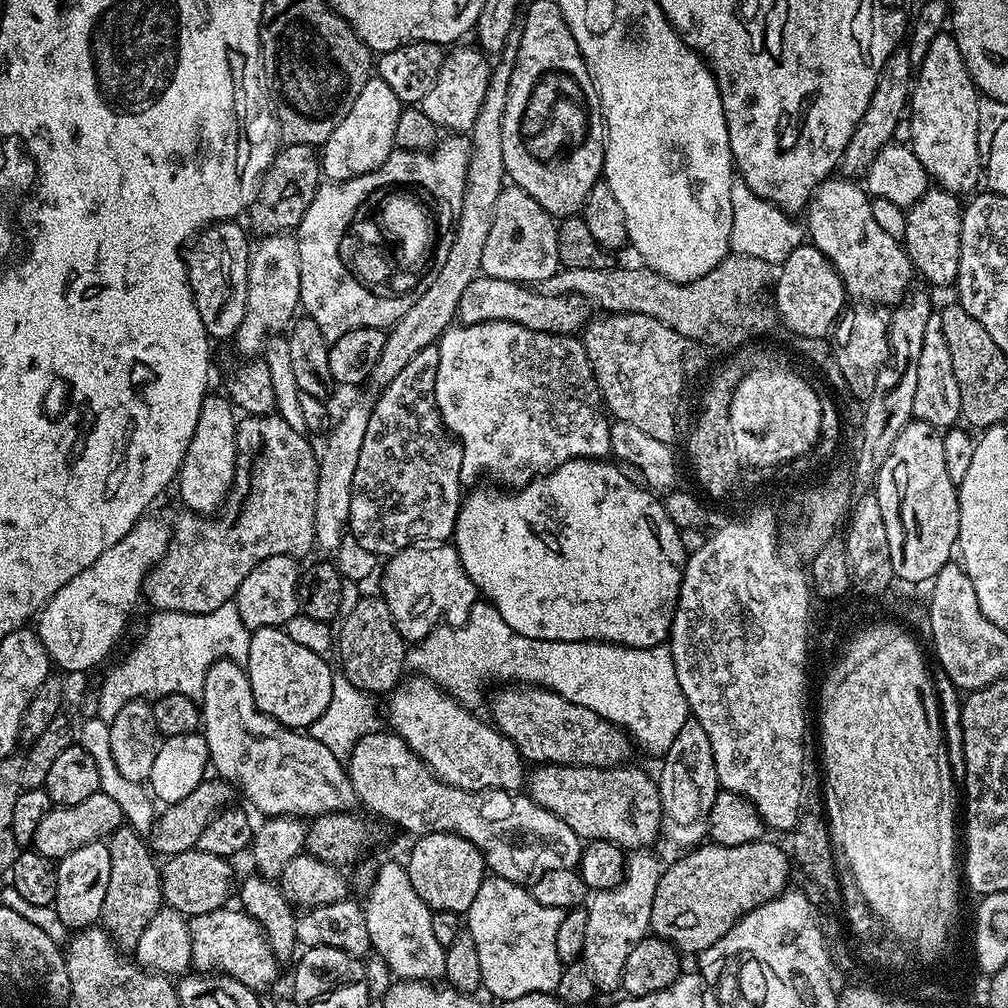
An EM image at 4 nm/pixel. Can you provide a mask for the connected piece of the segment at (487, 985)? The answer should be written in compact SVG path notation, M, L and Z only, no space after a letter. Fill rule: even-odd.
M495 874L484 879L466 913L466 931L474 938L474 946L478 946L478 966L482 970L480 983L483 991L496 996L497 1001L522 998L535 992L555 993L562 965L554 941L558 934L558 926L562 926L564 914L563 908L539 904L527 887Z

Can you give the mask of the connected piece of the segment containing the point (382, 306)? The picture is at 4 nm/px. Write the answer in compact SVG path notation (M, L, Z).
M393 158L381 168L353 180L321 183L314 202L310 202L310 210L306 210L300 227L295 229L300 263L300 303L307 316L322 326L322 334L330 342L355 328L388 330L408 314L410 306L414 306L412 300L372 300L360 284L352 284L352 280L348 280L348 272L344 272L344 268L340 268L340 260L336 260L336 240L340 240L344 220L352 216L352 208L364 200L364 192L368 192L368 188L376 188L376 184L384 184L384 180L404 176L407 164L407 159Z

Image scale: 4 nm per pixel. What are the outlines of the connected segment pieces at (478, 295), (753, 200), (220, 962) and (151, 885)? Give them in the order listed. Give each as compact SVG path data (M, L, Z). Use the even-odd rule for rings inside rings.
M481 274L472 279L470 286L466 286L466 290L462 290L458 320L461 324L505 320L539 332L572 334L589 319L584 304L585 301L576 294L545 294L543 291L533 290L523 284L516 284L513 280L490 278Z
M736 178L730 190L732 203L732 229L730 230L731 251L743 258L762 258L765 266L783 265L786 257L802 243L802 228L795 224L793 217L781 208L777 208L770 200L762 199L758 194Z
M225 906L210 914L198 914L188 920L192 968L204 974L223 974L253 990L261 990L276 980L278 961L268 945L260 923L242 910Z
M122 826L108 837L110 850L110 879L102 902L100 924L113 940L113 945L124 954L135 951L139 938L158 910L163 907L160 868L155 864L150 844L143 835L129 826Z

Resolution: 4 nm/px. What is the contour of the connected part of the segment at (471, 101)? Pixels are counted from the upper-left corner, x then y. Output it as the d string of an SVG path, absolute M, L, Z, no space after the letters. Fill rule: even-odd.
M453 47L445 55L442 70L438 70L434 86L430 86L430 90L420 99L418 105L426 114L426 118L430 118L430 122L434 122L440 130L444 128L454 128L458 132L471 130L474 118L478 118L482 110L488 80L492 77L489 57L479 47L460 47Z

